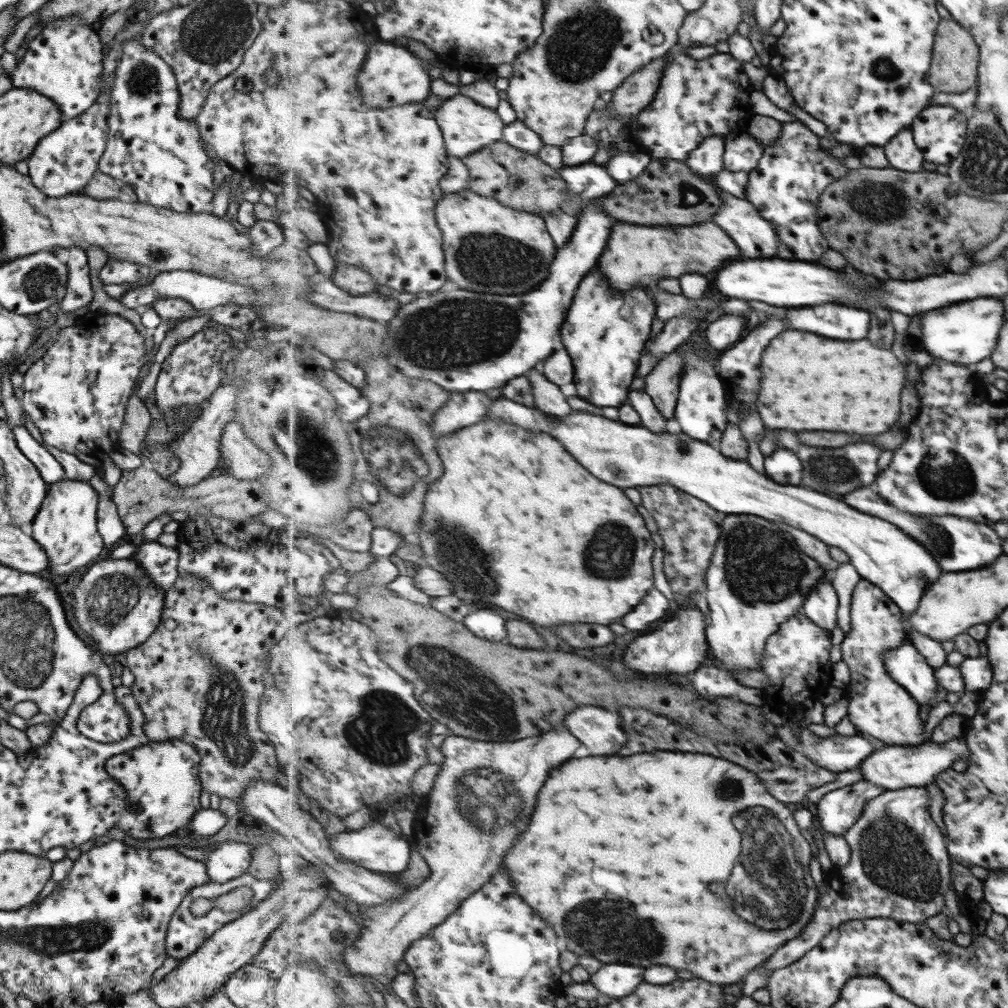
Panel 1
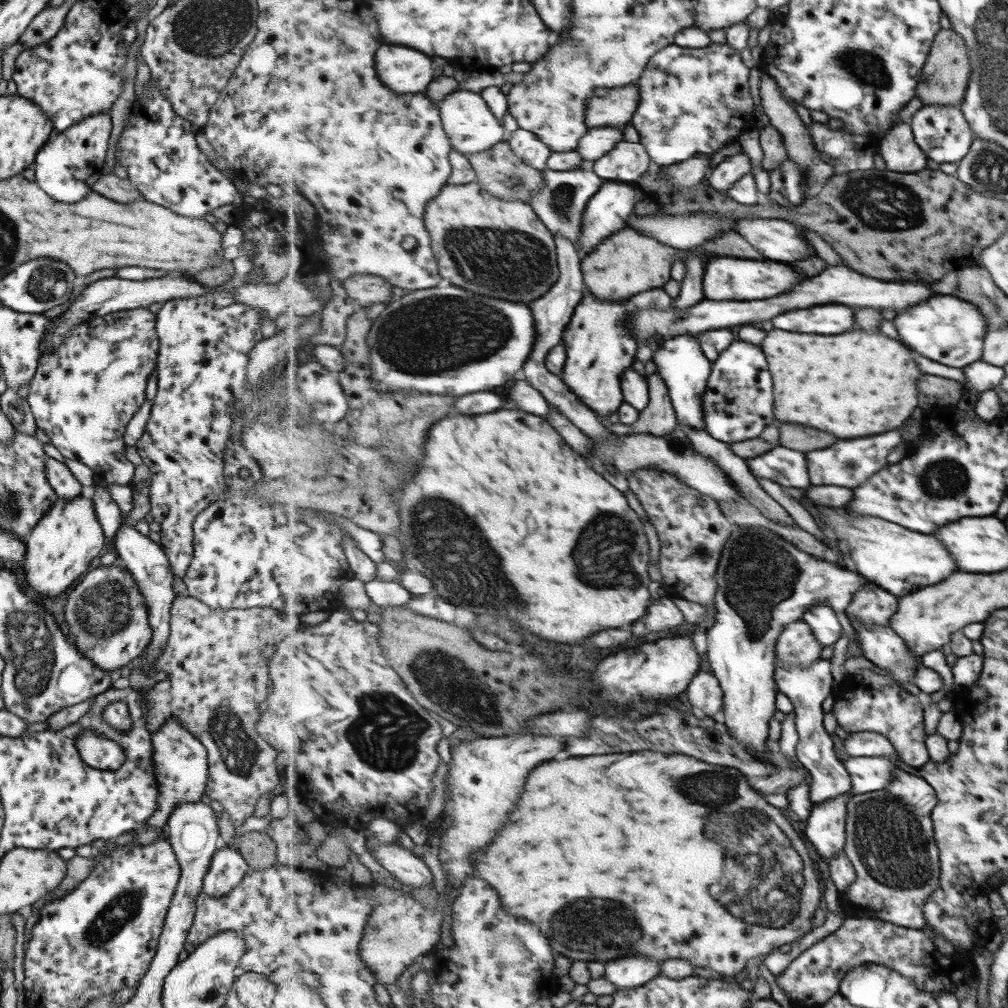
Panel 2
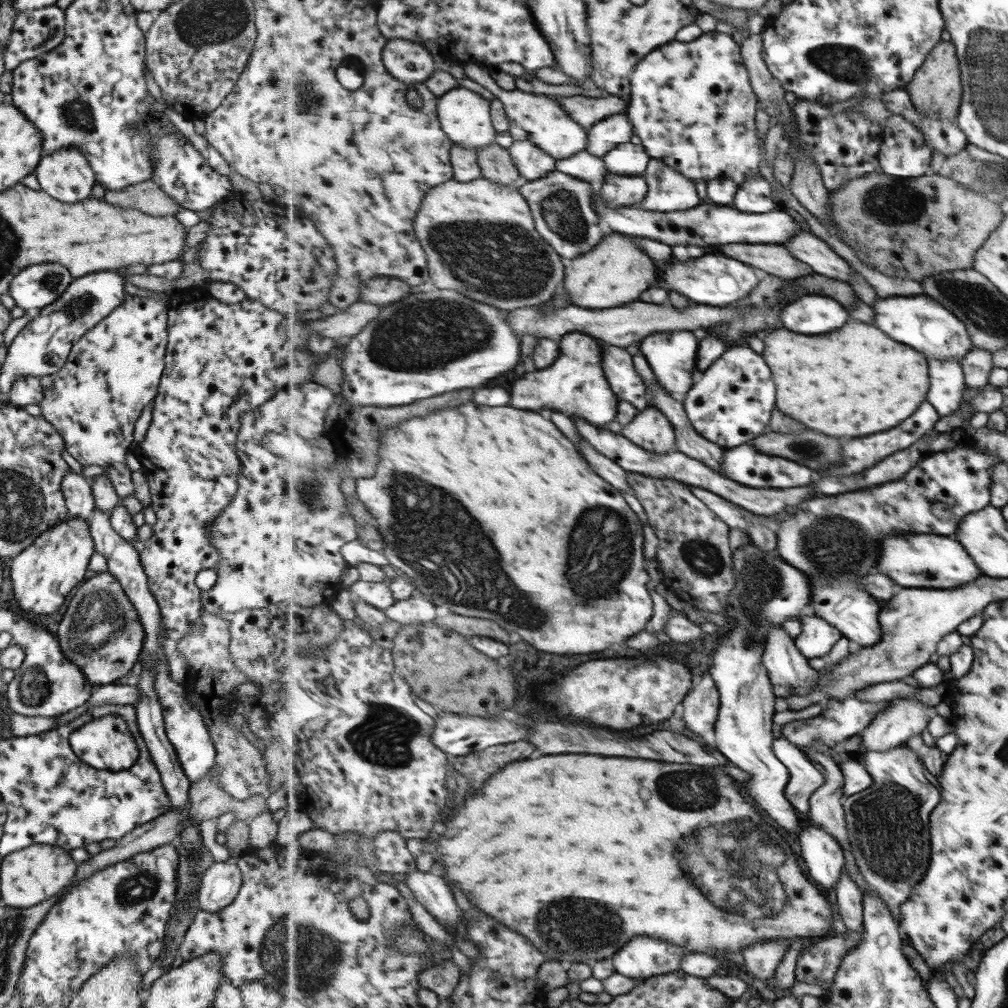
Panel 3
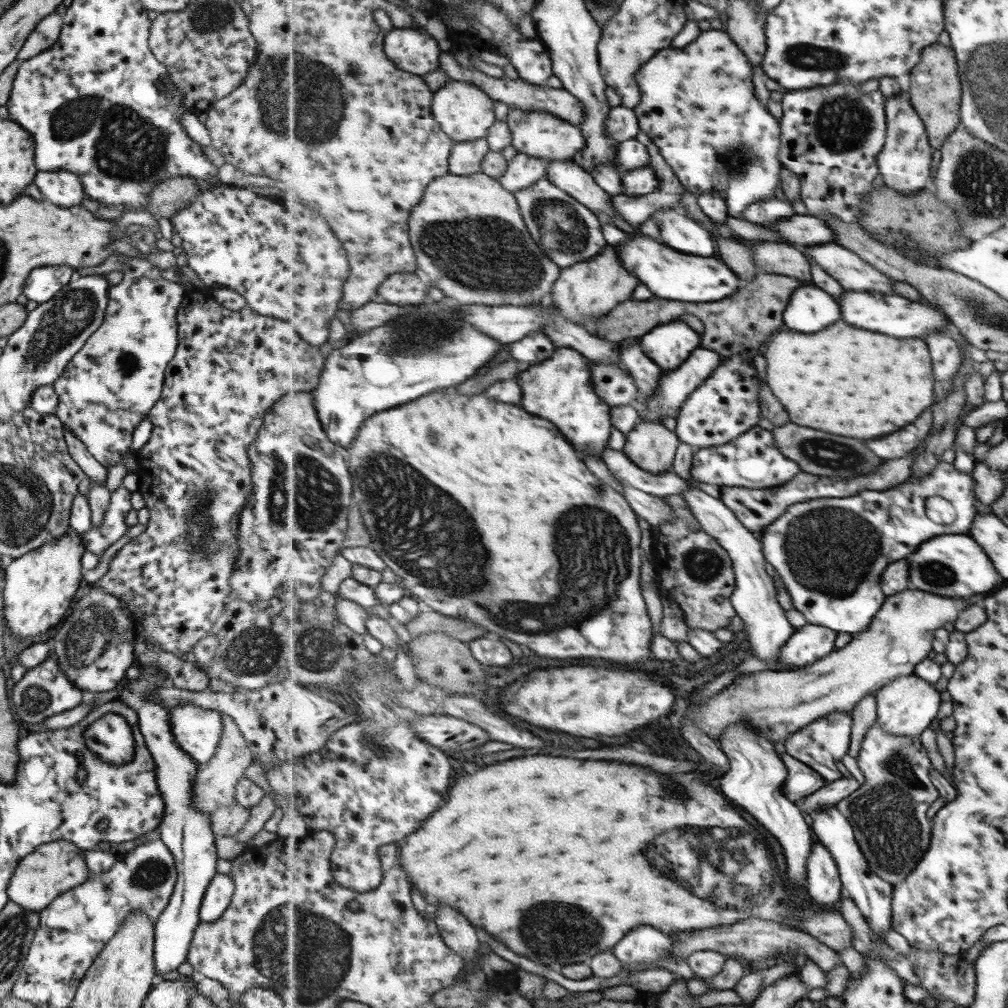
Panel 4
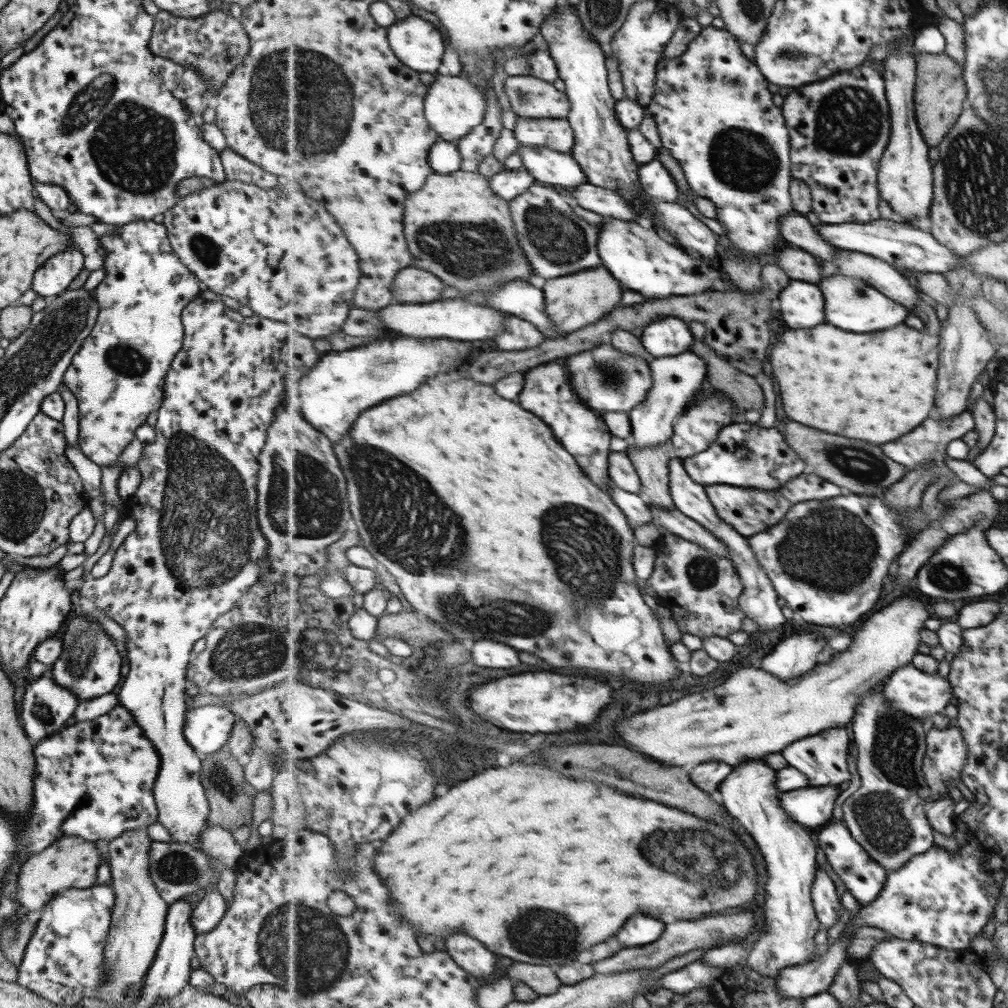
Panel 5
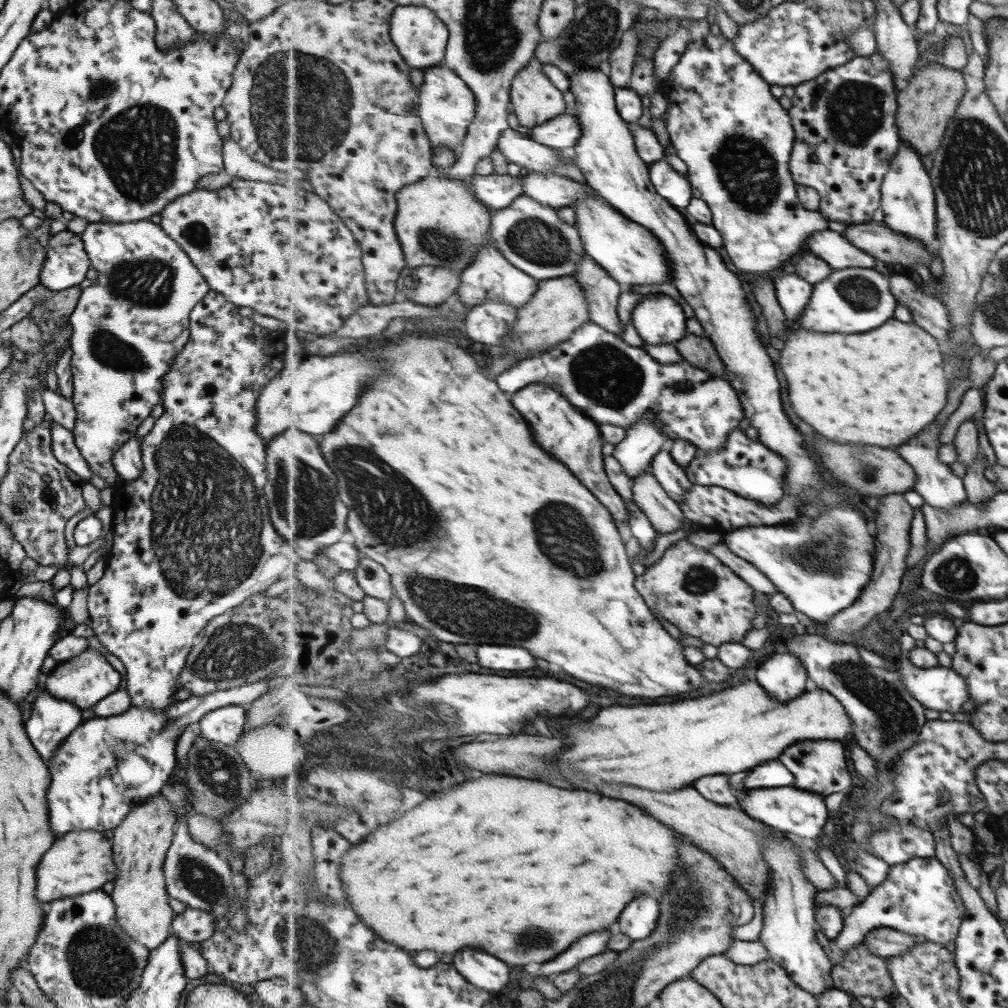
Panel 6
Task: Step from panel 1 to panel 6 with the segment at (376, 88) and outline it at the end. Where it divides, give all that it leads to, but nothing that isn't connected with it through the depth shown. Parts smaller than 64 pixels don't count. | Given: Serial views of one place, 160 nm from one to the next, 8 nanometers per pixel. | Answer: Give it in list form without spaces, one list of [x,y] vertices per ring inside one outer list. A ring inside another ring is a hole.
[[[397,5],[392,16],[390,33],[406,63],[414,68],[425,70],[443,63],[446,59],[450,29],[435,12],[426,6]]]

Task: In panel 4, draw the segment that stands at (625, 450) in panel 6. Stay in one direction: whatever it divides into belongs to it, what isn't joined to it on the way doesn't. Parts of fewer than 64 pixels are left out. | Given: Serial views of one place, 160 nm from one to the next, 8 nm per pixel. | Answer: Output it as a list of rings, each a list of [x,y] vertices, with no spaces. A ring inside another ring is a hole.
[[[700,346],[681,367],[670,372],[663,371],[656,395],[647,397],[644,419],[661,421],[663,416],[676,419],[690,394],[717,370],[722,361],[718,352]]]

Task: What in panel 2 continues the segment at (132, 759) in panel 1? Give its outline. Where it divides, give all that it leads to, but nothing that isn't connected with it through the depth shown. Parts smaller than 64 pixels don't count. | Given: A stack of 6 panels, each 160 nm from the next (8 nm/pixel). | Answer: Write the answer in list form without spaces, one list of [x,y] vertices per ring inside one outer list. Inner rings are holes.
[[[175,719],[164,720],[155,732],[150,733],[150,743],[158,795],[155,810],[150,817],[146,818],[142,828],[146,825],[152,828],[163,827],[165,830],[167,818],[180,802],[197,802],[204,794],[208,760],[203,745]],[[94,730],[82,732],[75,739],[75,744],[82,756],[81,760],[91,768],[117,771],[124,763],[124,749],[114,740],[109,740]]]

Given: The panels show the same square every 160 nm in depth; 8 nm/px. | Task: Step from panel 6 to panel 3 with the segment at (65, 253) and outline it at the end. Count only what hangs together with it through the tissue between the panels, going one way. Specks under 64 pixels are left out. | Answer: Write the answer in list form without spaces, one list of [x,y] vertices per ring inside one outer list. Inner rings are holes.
[[[47,261],[19,271],[8,282],[6,294],[13,298],[14,306],[33,313],[57,300],[72,279],[63,265]]]

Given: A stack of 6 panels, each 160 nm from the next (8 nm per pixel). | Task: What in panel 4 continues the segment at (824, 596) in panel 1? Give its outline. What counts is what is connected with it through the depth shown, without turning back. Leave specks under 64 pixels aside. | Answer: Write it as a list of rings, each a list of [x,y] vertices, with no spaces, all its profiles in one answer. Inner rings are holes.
[[[807,623],[796,630],[787,645],[781,648],[780,662],[798,668],[831,655],[836,649],[838,633],[832,628]]]

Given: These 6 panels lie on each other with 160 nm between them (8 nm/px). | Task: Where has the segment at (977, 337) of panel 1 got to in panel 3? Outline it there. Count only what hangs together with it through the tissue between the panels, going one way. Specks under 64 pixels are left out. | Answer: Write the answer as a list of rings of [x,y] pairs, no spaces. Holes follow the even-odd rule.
[[[913,295],[912,297],[887,297],[876,299],[873,306],[877,312],[877,326],[883,328],[893,340],[903,344],[911,344],[919,348],[929,358],[939,360],[961,360],[973,347],[966,325],[951,312],[947,305],[929,295]]]

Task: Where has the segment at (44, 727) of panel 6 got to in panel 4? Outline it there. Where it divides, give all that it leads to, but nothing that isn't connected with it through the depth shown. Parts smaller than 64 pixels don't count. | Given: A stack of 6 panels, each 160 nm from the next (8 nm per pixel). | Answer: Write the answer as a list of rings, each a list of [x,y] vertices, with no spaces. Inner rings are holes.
[[[49,654],[43,662],[26,670],[23,677],[12,686],[11,694],[11,702],[19,719],[27,724],[37,724],[49,716],[65,714],[77,707],[81,703],[83,692],[64,676],[55,656]]]

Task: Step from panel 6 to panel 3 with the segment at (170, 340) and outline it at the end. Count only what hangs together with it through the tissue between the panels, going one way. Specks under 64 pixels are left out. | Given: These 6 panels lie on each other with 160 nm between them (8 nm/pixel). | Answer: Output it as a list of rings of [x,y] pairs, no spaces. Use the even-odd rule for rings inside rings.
[[[128,295],[123,299],[123,302],[116,306],[103,320],[100,320],[95,326],[92,326],[89,330],[86,330],[79,339],[77,339],[69,354],[67,354],[65,363],[62,368],[59,368],[57,373],[53,372],[50,375],[42,376],[40,378],[40,385],[42,388],[41,400],[37,403],[40,408],[40,416],[43,420],[46,420],[54,429],[59,433],[60,438],[63,439],[64,449],[82,466],[99,466],[105,470],[106,477],[110,480],[114,491],[120,498],[133,495],[133,485],[130,480],[130,471],[127,465],[125,465],[125,454],[129,451],[129,445],[132,442],[133,424],[137,422],[137,417],[141,414],[141,410],[144,406],[147,406],[149,402],[152,402],[152,398],[156,395],[157,387],[159,384],[160,376],[163,373],[163,355],[166,351],[166,328],[167,328],[167,302],[169,302],[169,296],[166,295],[167,300],[165,302],[159,301],[156,298],[151,297],[135,297]]]

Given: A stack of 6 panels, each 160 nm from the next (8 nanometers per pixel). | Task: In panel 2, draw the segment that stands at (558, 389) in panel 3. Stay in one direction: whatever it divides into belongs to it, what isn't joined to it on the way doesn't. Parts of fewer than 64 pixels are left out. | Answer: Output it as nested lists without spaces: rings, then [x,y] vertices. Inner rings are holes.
[[[586,292],[563,334],[563,344],[569,356],[563,380],[589,408],[606,417],[617,413],[625,402],[623,376],[628,368],[632,368],[639,348],[639,341],[628,327],[628,320],[630,311],[627,306],[605,304],[591,292]]]

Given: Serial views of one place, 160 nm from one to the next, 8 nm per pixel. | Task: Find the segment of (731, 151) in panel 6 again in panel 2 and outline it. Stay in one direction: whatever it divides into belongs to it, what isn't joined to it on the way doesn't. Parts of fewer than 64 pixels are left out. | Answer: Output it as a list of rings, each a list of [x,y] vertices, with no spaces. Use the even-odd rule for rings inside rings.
[[[712,42],[705,48],[683,48],[673,43],[655,54],[637,82],[641,99],[631,120],[631,126],[638,132],[639,142],[645,145],[652,163],[667,168],[697,155],[711,158],[723,148],[723,144],[737,142],[741,134],[755,124],[751,88],[741,88],[749,86],[749,72],[751,68],[743,62],[741,52],[728,42]]]

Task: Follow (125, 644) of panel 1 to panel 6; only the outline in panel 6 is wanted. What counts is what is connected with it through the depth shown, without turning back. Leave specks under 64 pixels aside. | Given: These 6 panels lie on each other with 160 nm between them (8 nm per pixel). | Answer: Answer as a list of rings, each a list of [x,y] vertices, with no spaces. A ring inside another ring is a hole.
[[[90,648],[77,653],[66,661],[58,662],[47,674],[45,690],[55,698],[71,702],[80,710],[93,708],[102,698],[117,691],[121,684],[121,675],[109,665],[109,662],[99,652]]]

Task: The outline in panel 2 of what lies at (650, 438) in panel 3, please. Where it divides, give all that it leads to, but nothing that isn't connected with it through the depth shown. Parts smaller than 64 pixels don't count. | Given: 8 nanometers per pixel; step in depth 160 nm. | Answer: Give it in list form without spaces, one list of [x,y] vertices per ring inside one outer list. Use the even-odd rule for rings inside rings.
[[[653,370],[648,375],[648,381],[650,383],[649,406],[640,411],[639,420],[635,424],[605,422],[604,425],[608,426],[614,434],[647,433],[665,436],[671,434],[681,424],[674,409],[667,383]]]

